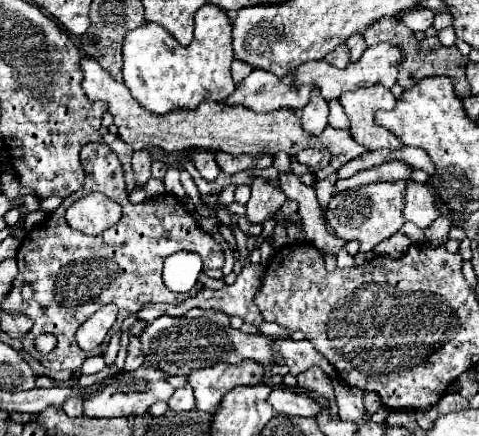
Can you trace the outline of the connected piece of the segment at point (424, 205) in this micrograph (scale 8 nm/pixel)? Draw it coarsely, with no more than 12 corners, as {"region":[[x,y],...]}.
{"region":[[407,181],[403,217],[421,229],[439,217],[427,185]]}

